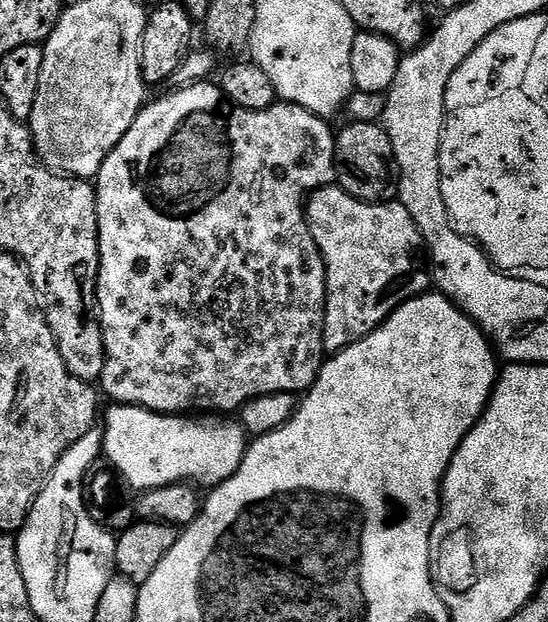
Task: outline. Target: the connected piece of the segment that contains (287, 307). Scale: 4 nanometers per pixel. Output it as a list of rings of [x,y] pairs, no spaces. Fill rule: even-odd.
[[[201,81],[201,82],[199,82],[199,83],[195,83],[195,84],[194,84],[194,85],[190,85],[190,86],[189,86],[189,87],[181,87],[181,88],[179,88],[179,89],[172,89],[172,90],[169,90],[169,92],[170,92],[170,93],[169,93],[169,95],[164,95],[164,96],[162,96],[162,97],[161,97],[161,99],[156,99],[156,100],[154,100],[154,101],[153,101],[153,103],[152,103],[152,100],[151,100],[151,102],[149,102],[149,103],[148,103],[148,104],[147,104],[147,105],[146,105],[146,106],[145,106],[145,107],[143,107],[143,109],[142,109],[142,110],[141,110],[141,111],[140,111],[140,112],[139,112],[139,113],[138,113],[138,117],[137,117],[137,118],[136,118],[136,120],[135,120],[135,121],[134,121],[134,125],[130,125],[130,129],[129,129],[129,130],[128,130],[128,132],[127,132],[127,133],[126,133],[126,137],[122,137],[122,141],[118,141],[118,145],[117,145],[117,146],[116,146],[116,148],[115,148],[115,149],[113,149],[113,151],[112,151],[112,152],[110,152],[110,154],[108,154],[108,156],[107,156],[107,157],[106,157],[106,161],[102,161],[102,169],[101,169],[101,170],[100,170],[100,171],[99,171],[99,172],[98,172],[98,173],[97,173],[97,174],[96,174],[96,177],[95,177],[95,180],[94,180],[94,186],[95,186],[95,188],[96,188],[96,216],[97,216],[97,217],[98,217],[98,229],[99,229],[99,230],[100,230],[100,272],[99,272],[99,273],[98,273],[98,281],[97,281],[97,282],[96,282],[96,309],[97,309],[97,312],[98,312],[98,314],[99,314],[99,317],[100,317],[100,324],[101,324],[101,325],[102,325],[102,337],[103,337],[103,338],[104,338],[104,348],[105,348],[105,349],[106,349],[106,357],[107,357],[107,358],[108,358],[108,360],[107,360],[107,361],[106,361],[106,365],[105,365],[105,366],[104,366],[104,368],[103,368],[103,369],[102,369],[102,377],[101,377],[101,378],[100,378],[100,380],[98,380],[98,383],[99,383],[99,386],[100,386],[100,387],[101,387],[101,388],[102,388],[102,391],[103,391],[103,387],[102,387],[102,386],[104,386],[104,391],[105,391],[105,393],[106,393],[106,394],[108,394],[108,395],[109,395],[109,397],[110,397],[110,398],[112,398],[112,400],[111,400],[111,402],[112,402],[112,403],[113,403],[113,404],[116,404],[116,405],[119,405],[119,404],[122,404],[122,403],[125,403],[125,404],[126,404],[126,405],[130,405],[130,406],[131,406],[131,407],[144,407],[144,408],[145,408],[145,409],[147,409],[147,411],[160,411],[160,412],[161,412],[161,413],[162,413],[162,414],[164,414],[164,415],[174,415],[174,414],[177,414],[177,413],[192,413],[192,412],[195,412],[195,411],[197,411],[197,412],[200,412],[200,413],[236,413],[236,412],[239,412],[239,410],[240,410],[240,408],[241,408],[241,407],[243,407],[243,406],[244,406],[244,404],[245,404],[245,403],[249,403],[249,401],[251,401],[251,400],[252,400],[252,399],[253,399],[253,398],[254,398],[254,397],[262,397],[262,396],[263,396],[263,395],[265,395],[265,394],[266,394],[266,393],[282,393],[282,392],[283,392],[283,391],[290,391],[290,392],[293,392],[293,393],[304,393],[304,392],[307,392],[307,391],[308,391],[308,390],[309,390],[309,388],[311,388],[311,386],[312,386],[312,384],[313,384],[313,383],[315,383],[315,381],[316,381],[316,378],[317,378],[317,377],[319,377],[319,375],[320,375],[320,369],[321,369],[321,367],[323,367],[323,366],[324,366],[324,364],[325,364],[325,362],[326,362],[326,352],[325,352],[325,349],[324,349],[324,322],[325,322],[325,321],[326,321],[326,297],[327,297],[327,296],[328,296],[328,294],[327,294],[327,293],[326,293],[326,265],[325,265],[325,264],[324,264],[324,258],[323,258],[323,257],[322,257],[322,253],[321,253],[321,252],[320,252],[320,250],[319,250],[319,249],[318,249],[318,245],[317,245],[317,244],[316,244],[316,242],[315,242],[315,241],[314,241],[314,237],[313,237],[313,236],[312,236],[312,234],[311,234],[311,233],[310,233],[310,229],[309,229],[309,228],[308,228],[308,216],[307,216],[307,214],[306,214],[306,200],[307,200],[307,198],[308,198],[308,196],[309,196],[309,194],[310,194],[310,193],[311,193],[311,192],[313,192],[313,191],[319,191],[319,190],[320,190],[320,188],[321,188],[321,187],[331,187],[331,186],[333,186],[333,184],[335,184],[335,183],[336,183],[336,135],[335,135],[335,134],[334,134],[334,131],[331,131],[331,129],[330,129],[330,128],[328,128],[328,123],[329,123],[329,120],[328,120],[328,119],[327,119],[327,118],[324,118],[324,117],[321,117],[321,116],[319,116],[319,115],[315,115],[315,114],[314,114],[314,113],[310,113],[310,112],[309,112],[309,111],[307,111],[307,110],[306,110],[306,109],[302,109],[302,108],[301,108],[301,107],[299,107],[299,106],[298,106],[298,105],[294,105],[294,104],[293,104],[293,103],[286,103],[286,102],[283,102],[283,101],[277,101],[277,103],[275,103],[275,105],[273,105],[273,107],[271,107],[271,108],[270,108],[270,109],[266,109],[266,110],[265,110],[265,111],[251,111],[251,110],[250,110],[250,109],[242,109],[242,108],[241,108],[241,107],[235,107],[235,106],[234,106],[234,105],[233,105],[233,104],[232,104],[232,102],[231,102],[231,101],[229,101],[229,100],[228,100],[228,99],[227,99],[227,97],[225,97],[225,96],[224,96],[224,93],[223,93],[223,91],[221,91],[221,90],[220,90],[220,88],[219,88],[219,86],[217,86],[217,84],[216,84],[216,83],[215,83],[215,82],[212,82],[212,81]]]

